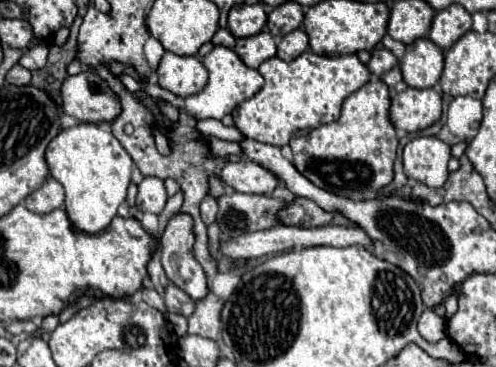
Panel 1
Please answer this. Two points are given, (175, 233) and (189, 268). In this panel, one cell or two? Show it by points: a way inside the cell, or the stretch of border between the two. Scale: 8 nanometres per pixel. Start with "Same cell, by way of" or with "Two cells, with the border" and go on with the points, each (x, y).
Same cell, by way of (181, 251)

